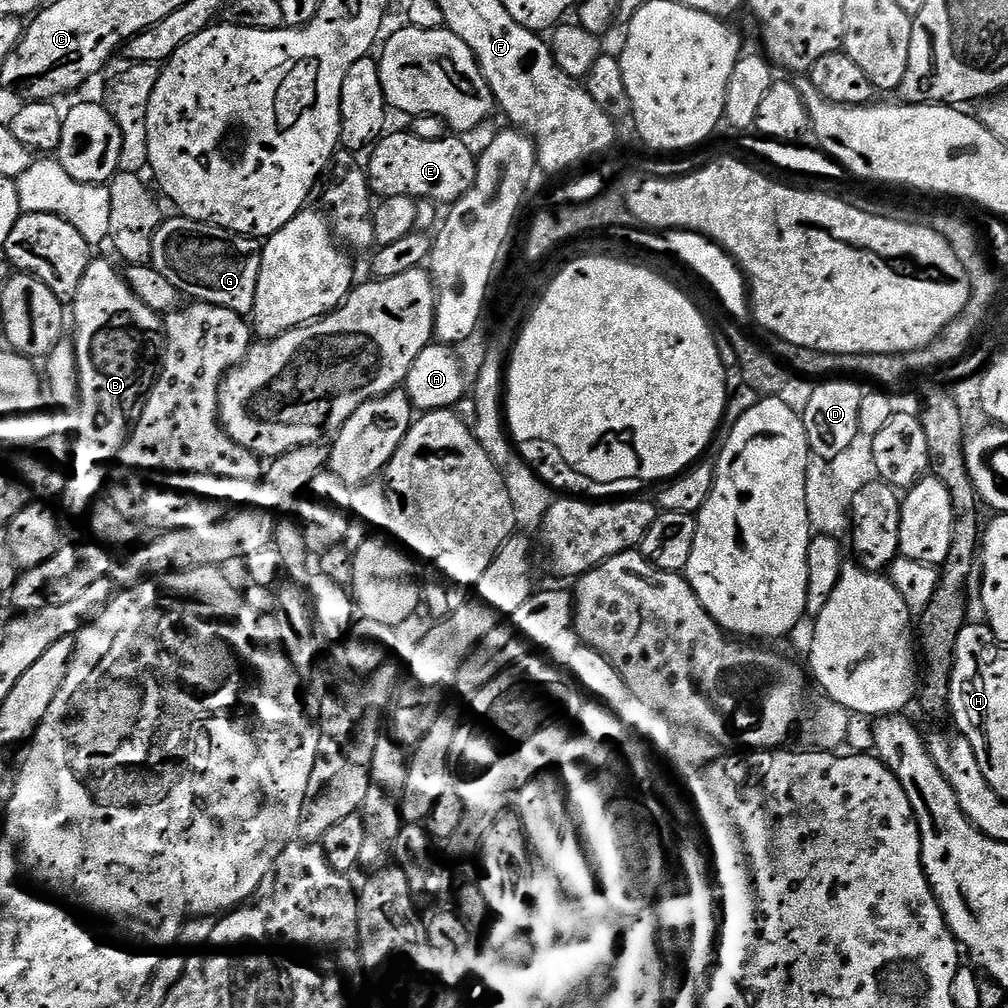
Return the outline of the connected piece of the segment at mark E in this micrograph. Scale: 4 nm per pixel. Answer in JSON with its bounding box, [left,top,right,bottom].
[366,130,478,206]

